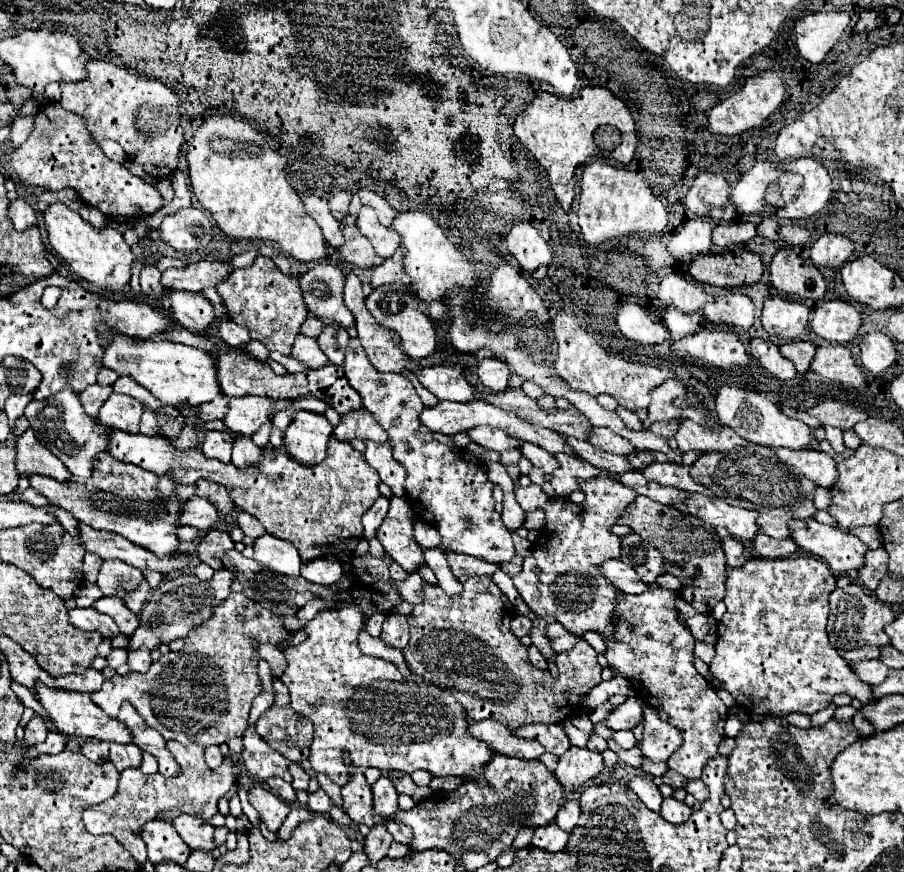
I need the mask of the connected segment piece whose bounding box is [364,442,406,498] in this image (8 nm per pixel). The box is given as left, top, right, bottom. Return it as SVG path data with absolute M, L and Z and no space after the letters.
M366 442L366 462L378 472L380 480L388 484L394 492L394 496L404 496L406 498L406 472L404 466L398 464L398 460L392 458L392 448L390 444L376 444L376 442Z

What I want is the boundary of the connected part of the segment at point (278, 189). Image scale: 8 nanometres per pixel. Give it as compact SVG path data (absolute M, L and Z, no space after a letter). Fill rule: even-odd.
M230 116L208 118L196 130L194 140L188 146L188 176L192 190L226 236L272 240L298 262L320 262L326 258L326 240L320 228L312 226L312 218L304 212L300 196L296 196L296 190L286 178L284 162L284 156L266 142L264 132Z

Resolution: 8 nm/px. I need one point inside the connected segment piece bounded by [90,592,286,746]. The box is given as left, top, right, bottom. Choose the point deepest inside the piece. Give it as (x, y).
(202, 694)

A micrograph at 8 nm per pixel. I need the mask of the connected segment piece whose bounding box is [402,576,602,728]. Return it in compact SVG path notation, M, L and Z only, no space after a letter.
M472 576L462 578L460 582L464 590L456 596L448 596L442 588L438 588L438 584L424 582L424 602L414 604L414 610L406 616L410 624L410 644L402 650L402 654L412 674L422 676L434 686L450 692L462 704L464 714L472 720L490 718L504 726L516 728L530 722L562 722L578 712L580 696L602 682L602 668L594 648L580 640L572 650L559 653L555 661L559 675L556 678L550 676L550 672L542 672L530 664L528 648L510 630L514 608L510 606L506 594L490 580L490 576Z

